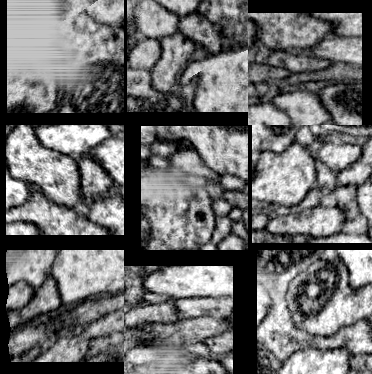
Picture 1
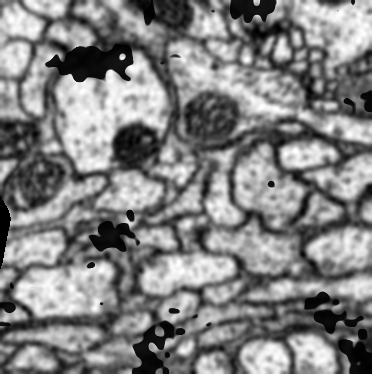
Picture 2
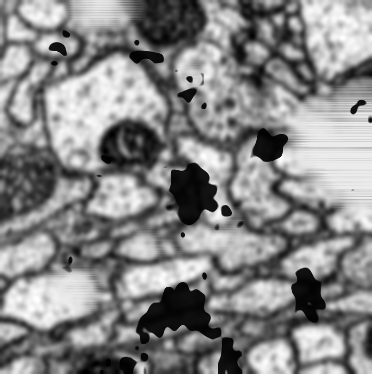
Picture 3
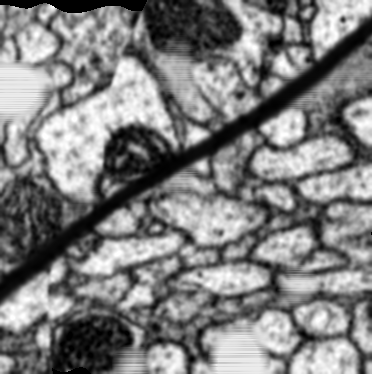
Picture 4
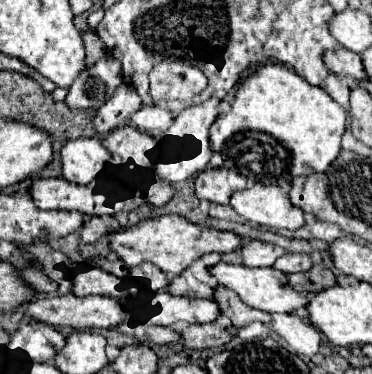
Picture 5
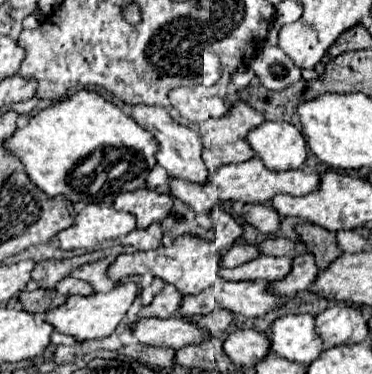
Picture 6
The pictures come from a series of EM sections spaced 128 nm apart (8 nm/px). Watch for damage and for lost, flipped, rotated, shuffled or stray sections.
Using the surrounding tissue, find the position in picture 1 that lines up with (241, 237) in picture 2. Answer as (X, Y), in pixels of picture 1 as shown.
(11, 204)

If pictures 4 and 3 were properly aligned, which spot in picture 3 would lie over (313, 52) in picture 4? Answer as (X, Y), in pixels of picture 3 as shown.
(297, 48)

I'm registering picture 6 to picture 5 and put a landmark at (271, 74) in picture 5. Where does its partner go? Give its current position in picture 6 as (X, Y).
(101, 91)

